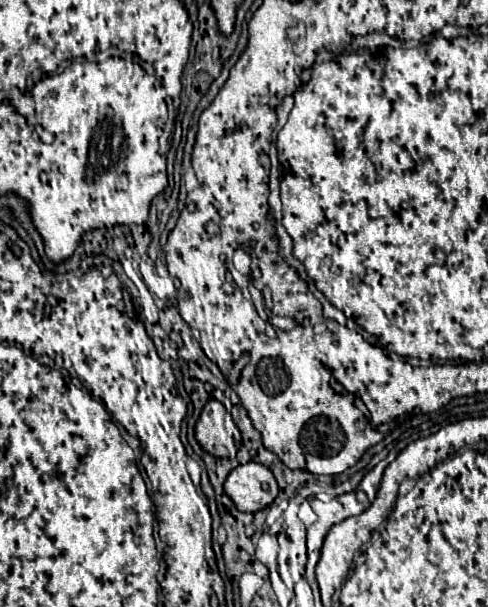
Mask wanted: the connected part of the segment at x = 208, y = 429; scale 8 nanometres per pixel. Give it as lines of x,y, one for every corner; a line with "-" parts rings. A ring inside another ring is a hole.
211,399
195,427
195,437
201,447
213,457
235,459
238,447
236,441
241,440
241,433
235,425
231,413
223,407
223,403

